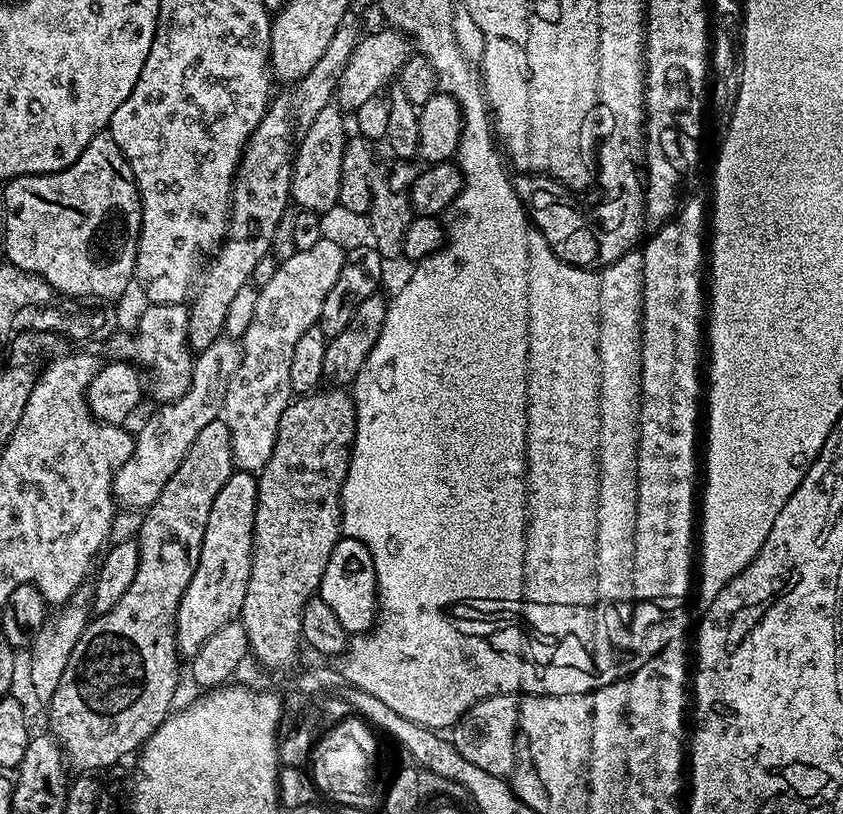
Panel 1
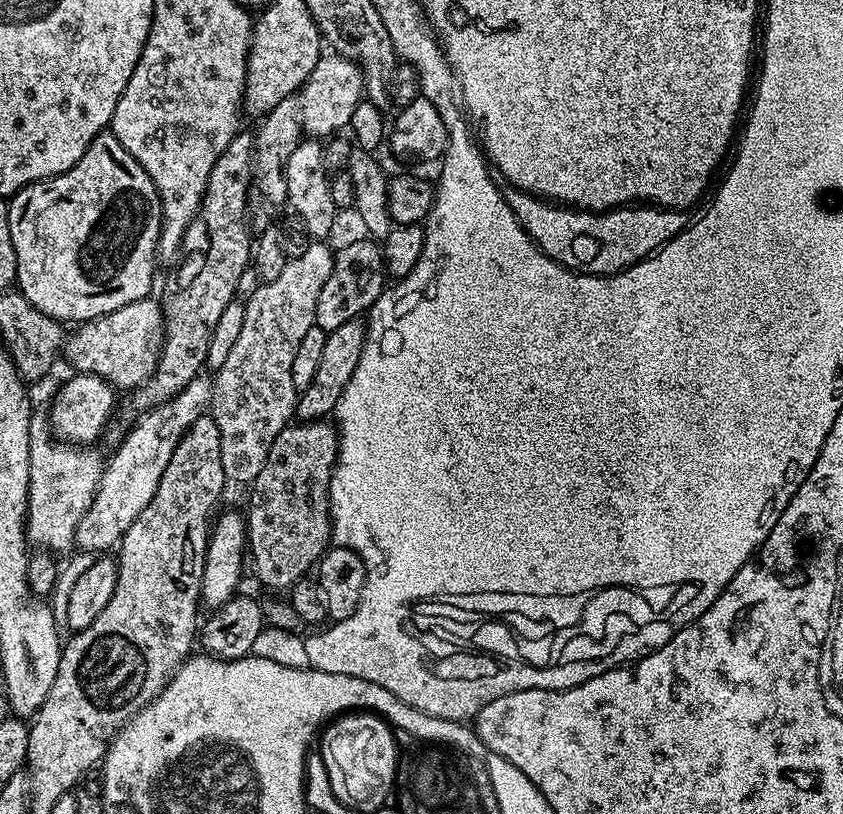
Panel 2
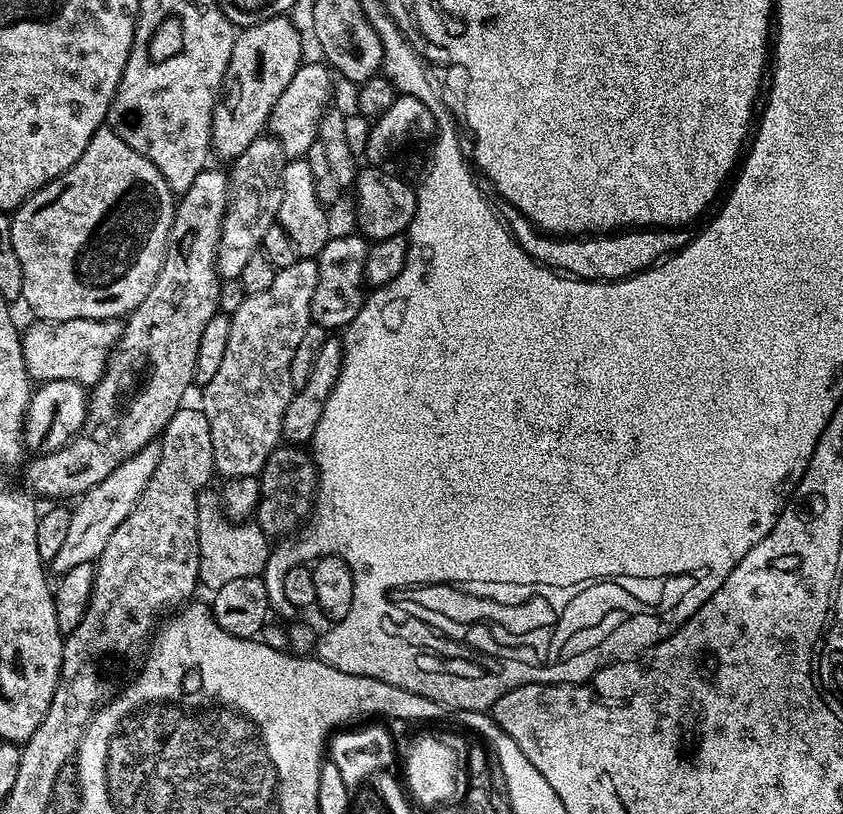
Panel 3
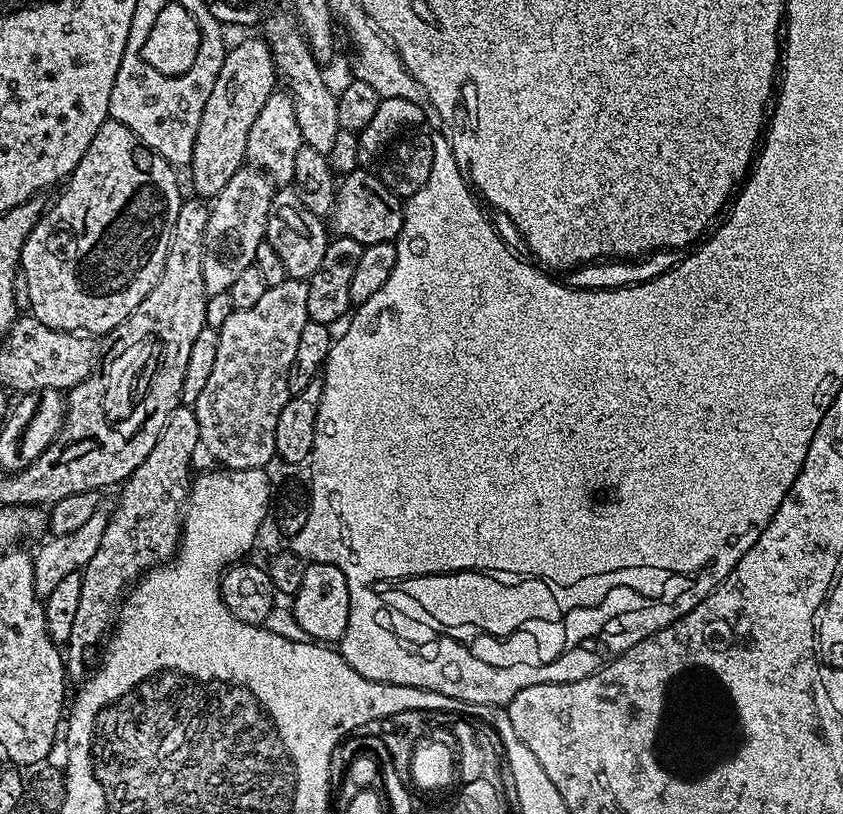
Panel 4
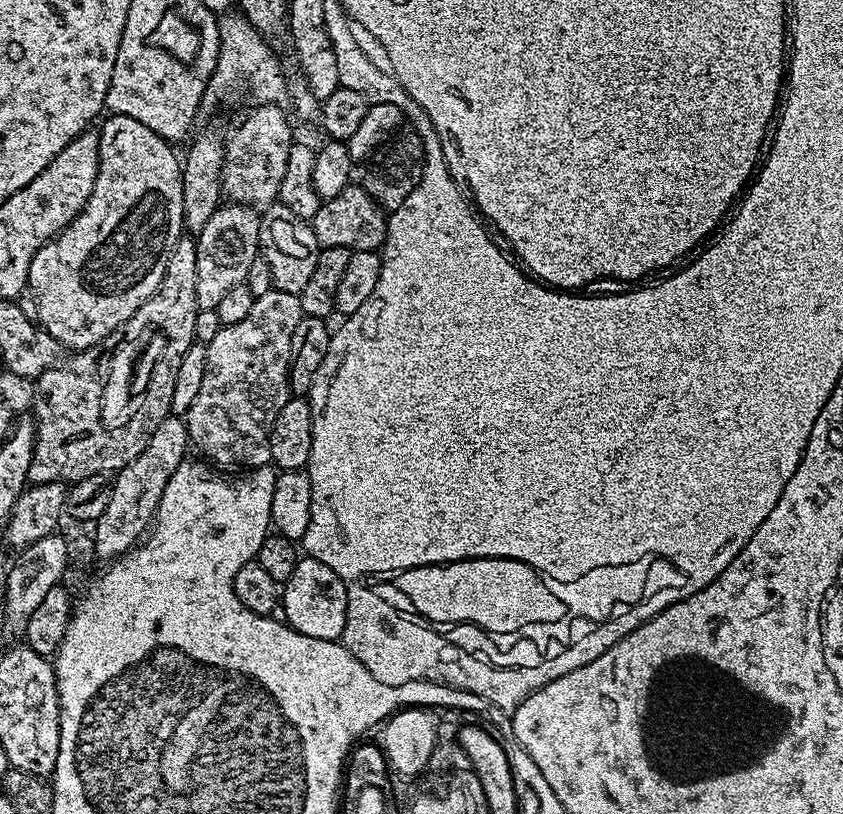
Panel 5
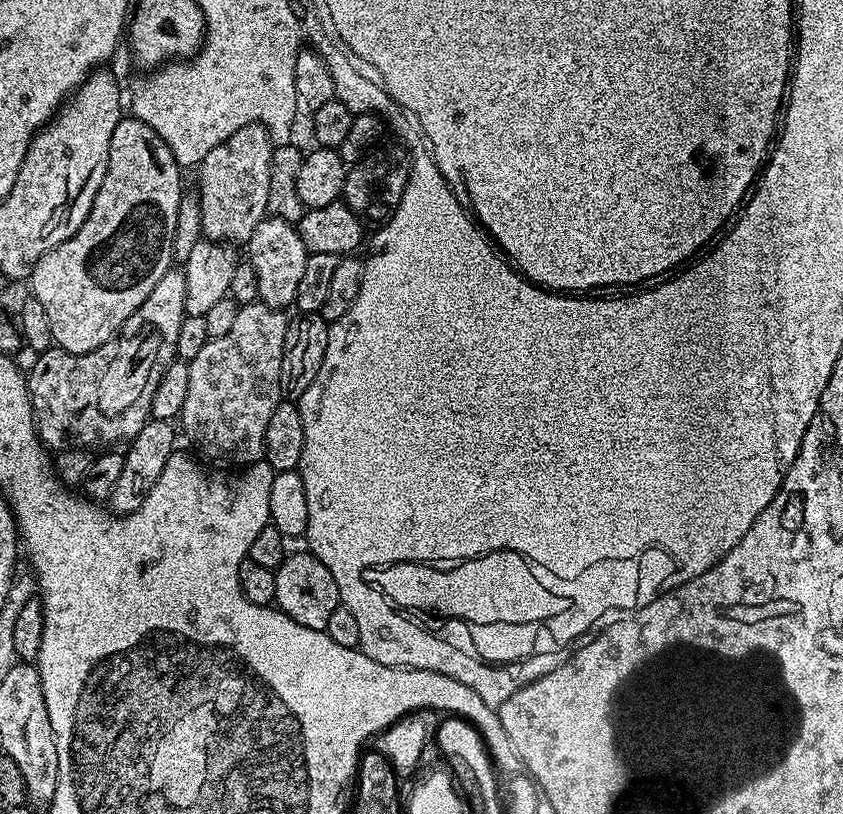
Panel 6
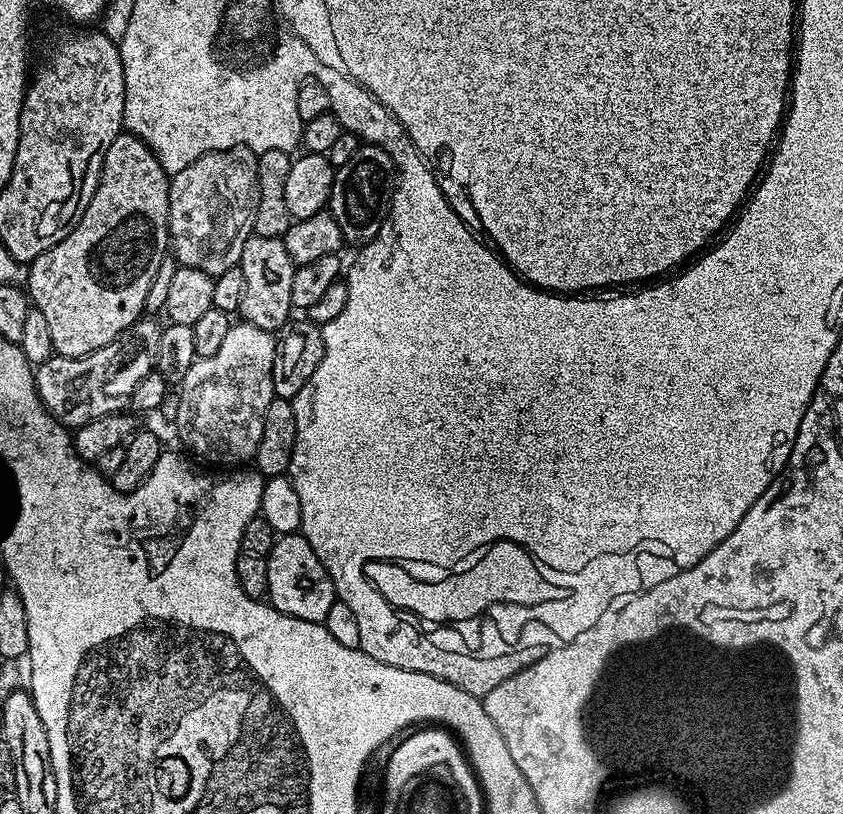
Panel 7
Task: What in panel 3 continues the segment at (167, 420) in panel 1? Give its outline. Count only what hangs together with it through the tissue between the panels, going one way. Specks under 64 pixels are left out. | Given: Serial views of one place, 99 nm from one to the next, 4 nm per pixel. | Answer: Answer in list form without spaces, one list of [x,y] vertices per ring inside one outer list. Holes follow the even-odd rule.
[[[159,443],[147,444],[145,448],[138,450],[138,454],[124,460],[122,466],[106,474],[106,478],[102,478],[98,486],[94,486],[75,501],[76,508],[71,509],[70,531],[67,532],[58,554],[54,554],[50,562],[53,573],[56,571],[56,574],[63,574],[74,570],[74,566],[82,566],[82,562],[95,562],[100,559],[102,550],[106,550],[106,542],[110,542],[110,534],[114,534],[114,530],[122,526],[130,510],[134,510],[142,490],[146,490],[146,482],[150,482],[154,475],[154,466],[158,466],[159,457]]]

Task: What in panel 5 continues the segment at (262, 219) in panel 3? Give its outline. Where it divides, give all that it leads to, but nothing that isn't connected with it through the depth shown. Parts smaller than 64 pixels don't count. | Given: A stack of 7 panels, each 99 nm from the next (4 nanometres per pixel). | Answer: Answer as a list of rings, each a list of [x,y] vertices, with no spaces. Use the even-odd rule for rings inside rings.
[[[225,203],[202,226],[195,237],[196,253],[198,254],[198,279],[194,294],[199,310],[216,309],[233,286],[245,283],[250,274],[250,265],[260,251],[260,216],[257,209],[247,204]]]

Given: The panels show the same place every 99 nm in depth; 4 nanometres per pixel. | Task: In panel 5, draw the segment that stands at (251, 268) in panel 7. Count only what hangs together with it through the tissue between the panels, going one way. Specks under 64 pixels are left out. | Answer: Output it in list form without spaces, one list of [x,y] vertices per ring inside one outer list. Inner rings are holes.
[[[279,202],[263,209],[260,216],[260,251],[258,253],[266,266],[270,266],[270,278],[275,291],[299,296],[306,282],[314,275],[314,266],[318,266],[318,254],[321,246],[318,238],[314,238],[311,223]]]

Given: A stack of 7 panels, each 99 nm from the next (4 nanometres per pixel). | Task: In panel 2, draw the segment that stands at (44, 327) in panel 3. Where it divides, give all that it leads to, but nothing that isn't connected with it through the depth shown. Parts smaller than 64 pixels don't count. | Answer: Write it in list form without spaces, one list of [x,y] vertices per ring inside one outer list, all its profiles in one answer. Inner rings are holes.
[[[145,298],[138,302],[130,302],[130,306],[122,306],[122,310],[114,310],[105,316],[93,320],[85,320],[72,337],[63,341],[62,356],[73,364],[77,373],[89,372],[102,378],[113,388],[143,389],[152,375],[156,372],[156,363],[160,361],[162,341],[164,338],[164,309],[161,308],[159,299]]]

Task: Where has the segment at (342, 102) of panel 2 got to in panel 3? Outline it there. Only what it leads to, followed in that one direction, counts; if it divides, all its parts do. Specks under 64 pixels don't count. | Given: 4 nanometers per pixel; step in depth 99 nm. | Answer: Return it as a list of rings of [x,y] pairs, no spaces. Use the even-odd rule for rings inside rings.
[[[301,63],[299,70],[290,80],[290,86],[282,92],[282,98],[274,104],[274,110],[268,119],[267,131],[276,137],[282,146],[285,157],[307,157],[310,146],[317,143],[320,135],[320,120],[329,111],[332,100],[332,76],[329,65]]]

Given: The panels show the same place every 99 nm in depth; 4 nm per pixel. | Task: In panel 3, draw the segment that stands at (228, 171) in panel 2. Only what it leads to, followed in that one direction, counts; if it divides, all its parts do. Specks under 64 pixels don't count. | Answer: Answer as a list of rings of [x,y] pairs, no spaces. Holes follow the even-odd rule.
[[[209,166],[190,182],[190,190],[179,197],[176,212],[172,215],[172,229],[168,235],[168,250],[164,253],[164,265],[160,268],[150,294],[142,298],[139,306],[127,317],[124,335],[108,363],[104,377],[91,389],[88,397],[88,413],[79,434],[66,446],[29,459],[23,465],[27,491],[37,498],[45,496],[48,502],[60,502],[63,496],[79,498],[90,491],[106,474],[110,474],[124,460],[130,459],[138,450],[153,443],[163,433],[173,413],[185,403],[188,387],[193,387],[198,362],[198,344],[210,318],[218,314],[222,277],[216,269],[216,255],[220,245],[220,231],[228,209],[230,176]]]

